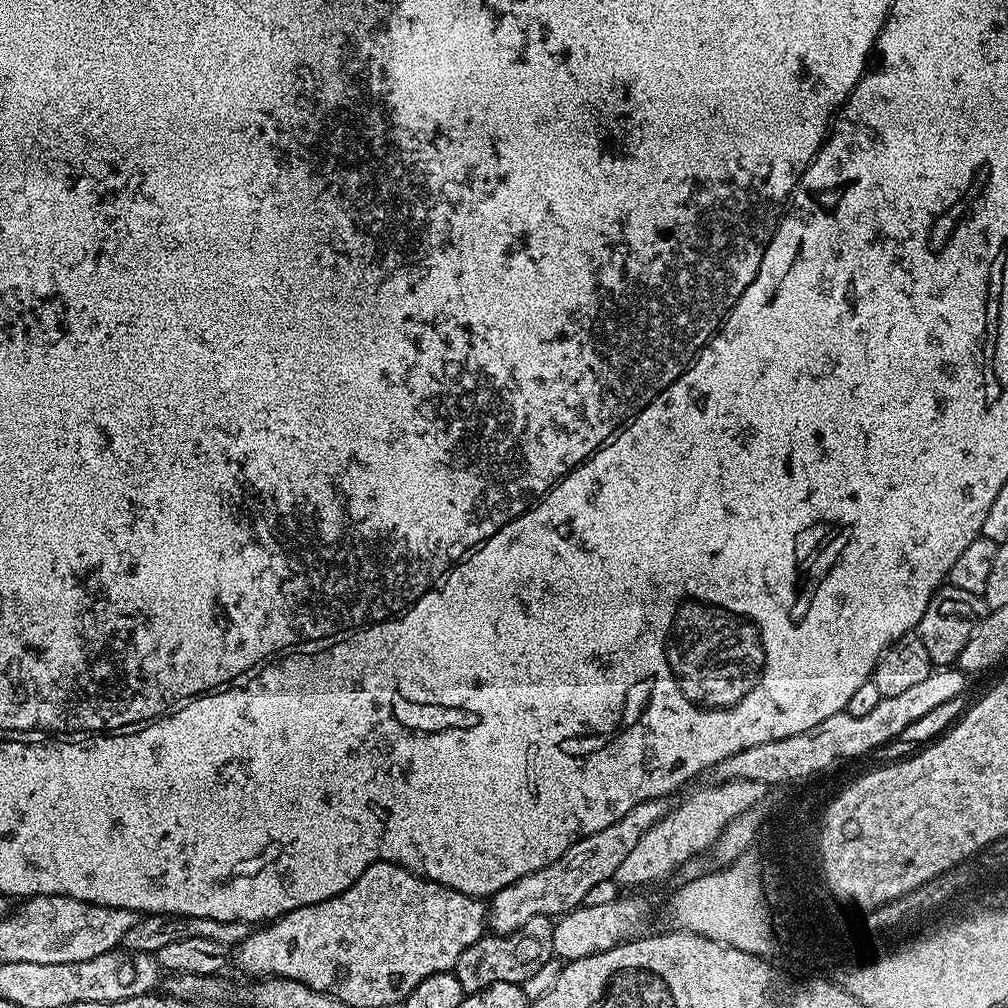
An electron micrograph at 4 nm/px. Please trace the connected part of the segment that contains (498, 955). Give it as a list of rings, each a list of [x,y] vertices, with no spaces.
[[[535,916],[530,918],[530,922],[526,922],[526,926],[509,936],[485,934],[478,942],[474,942],[474,946],[466,946],[454,969],[458,982],[462,982],[464,993],[481,992],[494,986],[494,982],[510,982],[521,986],[525,984],[528,978],[533,977],[546,965],[546,962],[554,959],[553,927],[553,917]]]

